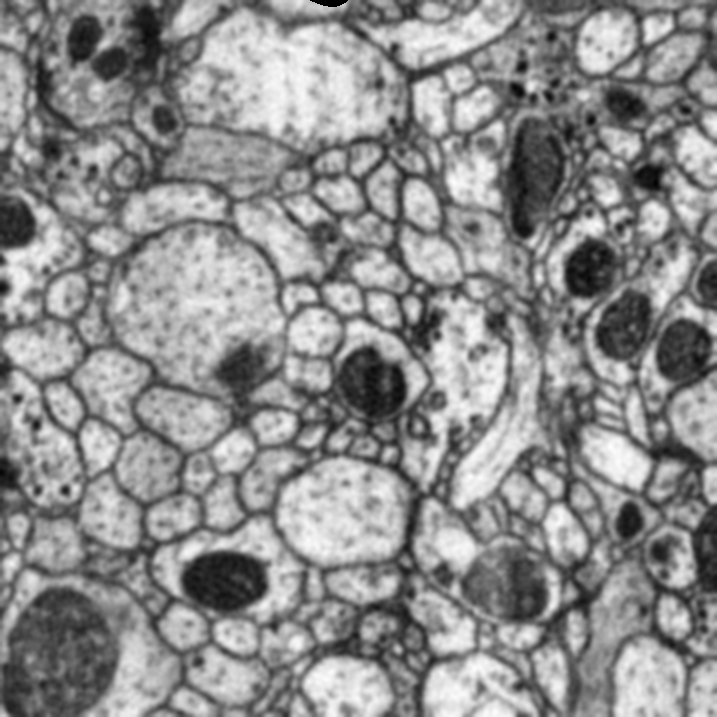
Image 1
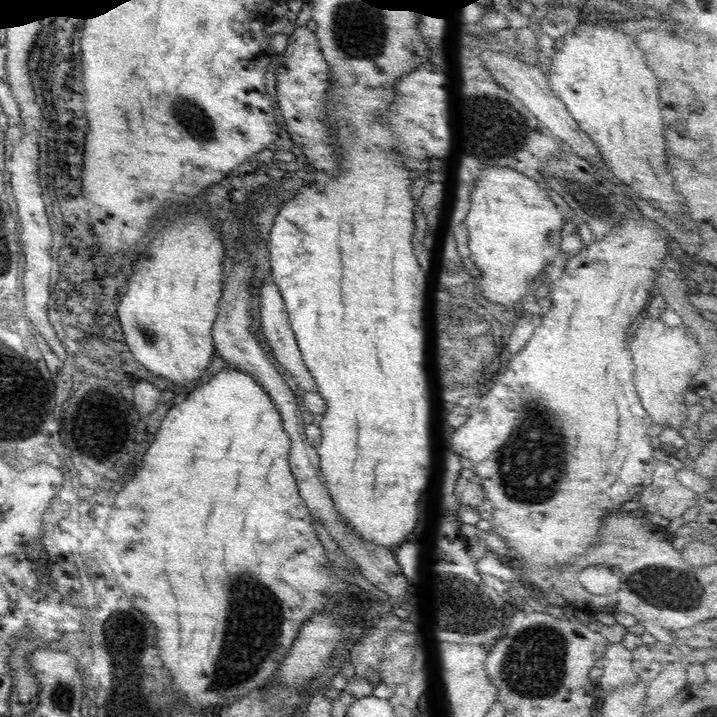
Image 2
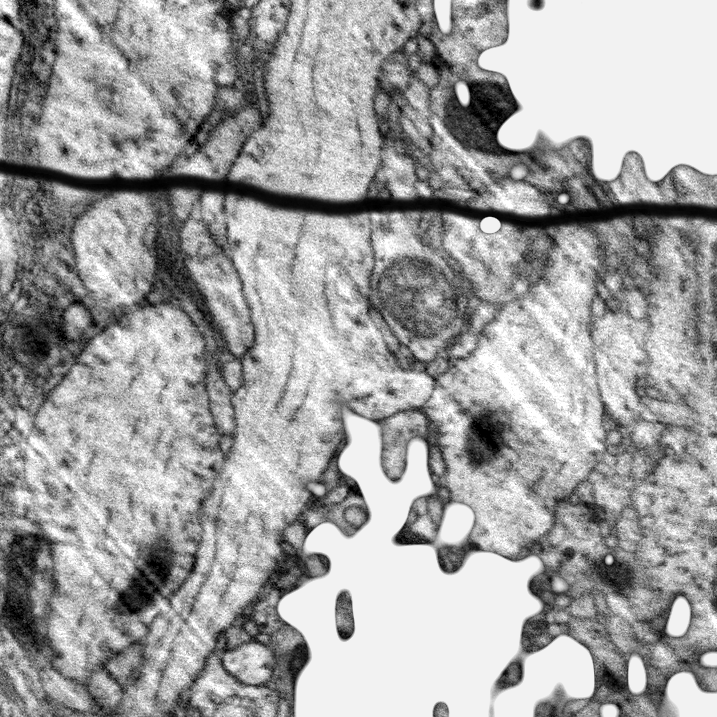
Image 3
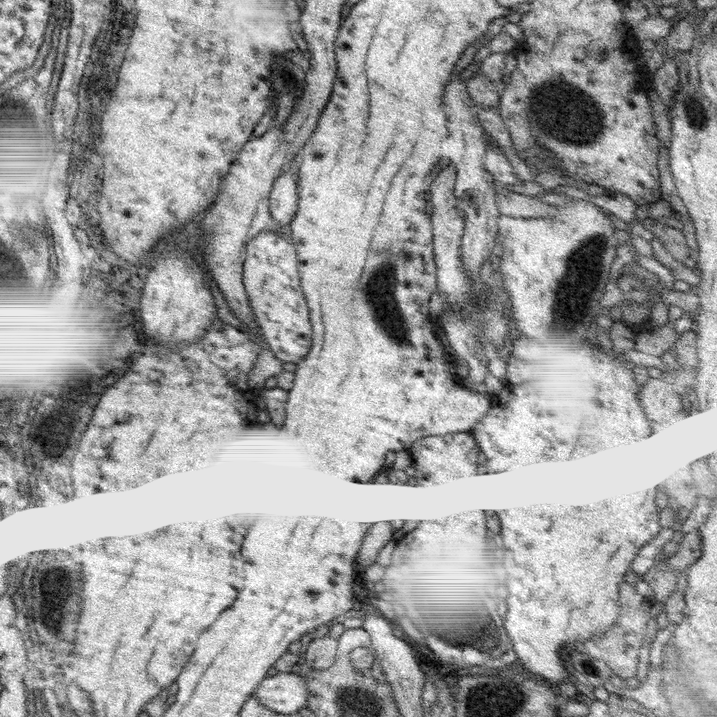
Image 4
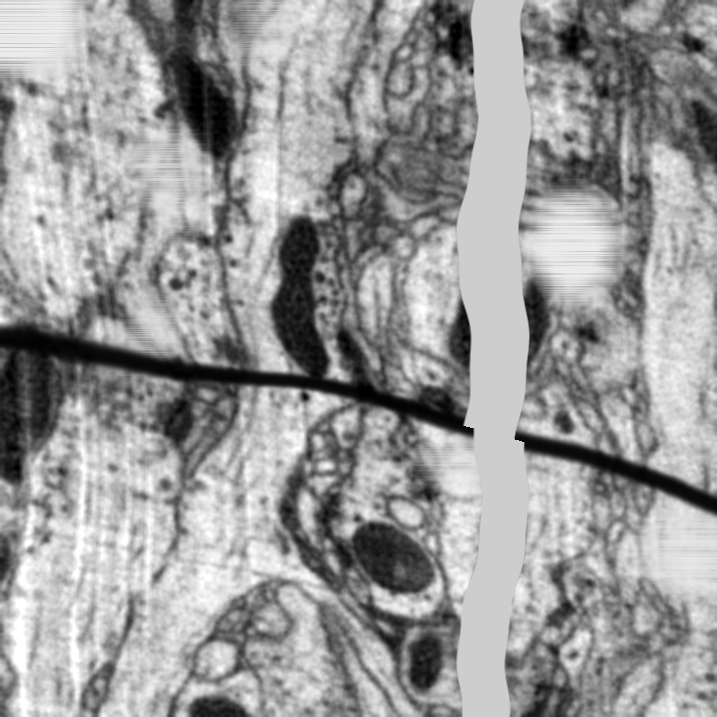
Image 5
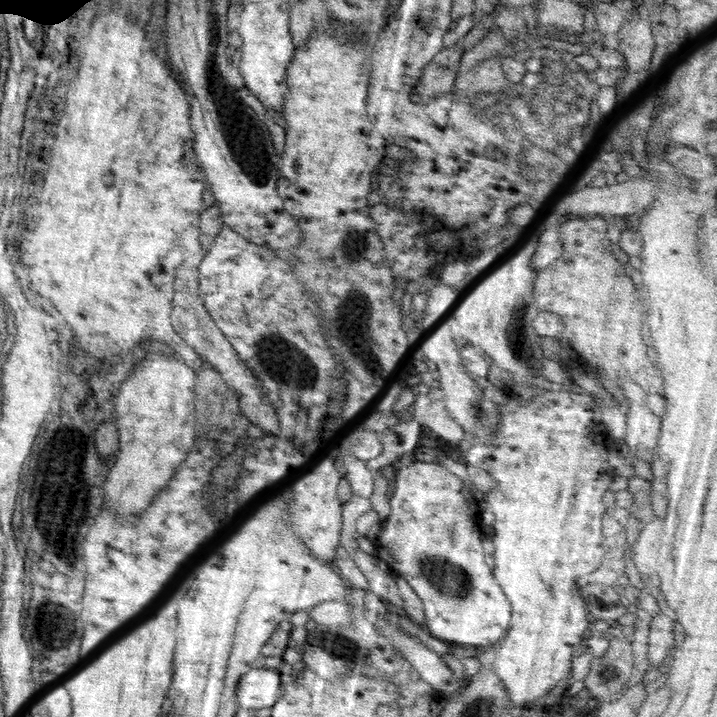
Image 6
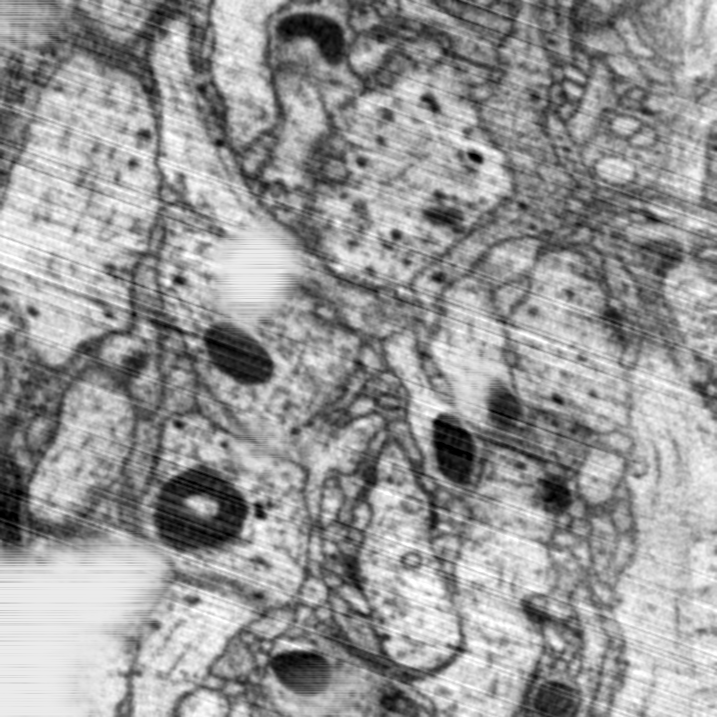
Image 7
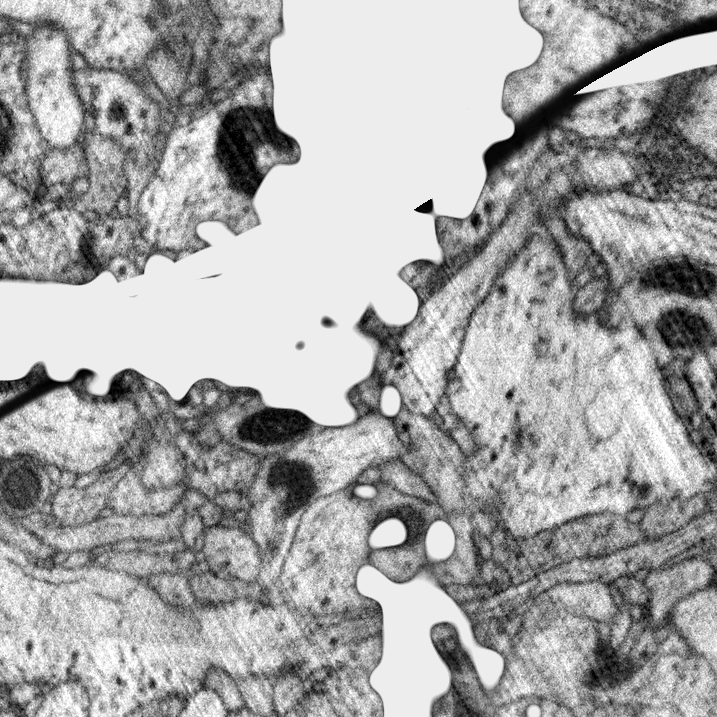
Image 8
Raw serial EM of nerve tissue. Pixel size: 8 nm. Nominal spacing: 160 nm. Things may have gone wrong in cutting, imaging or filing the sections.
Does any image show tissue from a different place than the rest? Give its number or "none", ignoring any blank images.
1

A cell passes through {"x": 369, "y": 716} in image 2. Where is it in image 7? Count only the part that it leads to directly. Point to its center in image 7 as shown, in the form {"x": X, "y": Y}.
{"x": 205, "y": 709}

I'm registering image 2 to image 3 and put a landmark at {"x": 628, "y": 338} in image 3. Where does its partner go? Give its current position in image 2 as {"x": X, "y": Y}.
{"x": 670, "y": 356}

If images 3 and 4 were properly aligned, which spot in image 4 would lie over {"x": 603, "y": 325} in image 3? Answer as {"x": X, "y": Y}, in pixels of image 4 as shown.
{"x": 659, "y": 362}

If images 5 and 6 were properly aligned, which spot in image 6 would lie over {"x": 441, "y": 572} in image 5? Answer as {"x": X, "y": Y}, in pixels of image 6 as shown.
{"x": 496, "y": 588}

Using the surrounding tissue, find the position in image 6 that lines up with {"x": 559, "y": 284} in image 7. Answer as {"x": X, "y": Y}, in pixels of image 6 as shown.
{"x": 579, "y": 247}

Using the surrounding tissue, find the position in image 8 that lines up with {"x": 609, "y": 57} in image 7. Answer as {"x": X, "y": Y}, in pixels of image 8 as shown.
{"x": 658, "y": 622}

